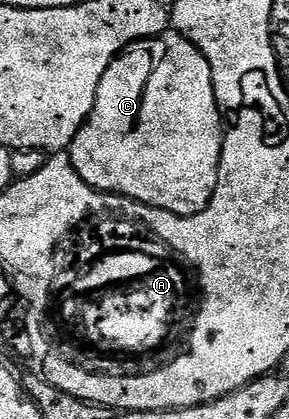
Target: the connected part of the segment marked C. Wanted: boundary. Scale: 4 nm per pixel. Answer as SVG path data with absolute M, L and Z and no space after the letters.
M166 31L159 37L147 37L143 41L135 41L125 52L114 57L99 83L99 91L92 111L85 118L85 123L75 135L75 139L69 144L67 156L85 183L98 193L118 193L121 197L130 197L133 201L167 211L174 217L195 217L199 211L203 211L209 206L213 198L213 192L217 186L217 176L221 170L222 148L223 110L217 104L217 87L213 84L211 67L205 56L198 51L197 46L191 44L186 37L182 37L176 31Z

